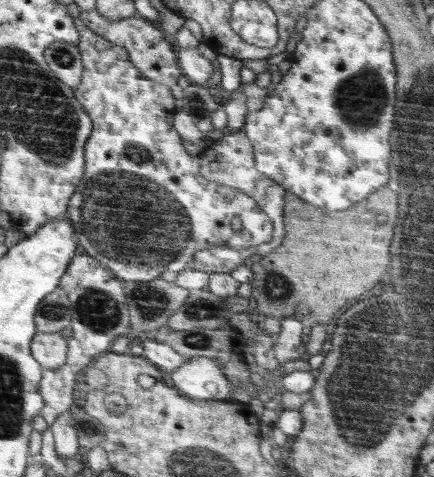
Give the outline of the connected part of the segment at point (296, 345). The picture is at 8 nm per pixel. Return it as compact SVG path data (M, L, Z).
M293 316L281 320L281 330L275 335L276 342L273 345L275 358L279 364L289 362L297 357L302 345L302 323Z

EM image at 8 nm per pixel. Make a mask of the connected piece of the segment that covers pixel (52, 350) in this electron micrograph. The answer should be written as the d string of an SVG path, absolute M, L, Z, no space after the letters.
M59 332L37 333L32 340L32 354L46 369L58 369L67 360L67 339Z

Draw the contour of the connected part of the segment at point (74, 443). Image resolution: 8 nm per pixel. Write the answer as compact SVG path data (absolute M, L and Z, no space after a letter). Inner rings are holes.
M71 412L58 415L50 428L55 443L55 453L58 458L79 458L83 451L80 438L77 436L76 424Z

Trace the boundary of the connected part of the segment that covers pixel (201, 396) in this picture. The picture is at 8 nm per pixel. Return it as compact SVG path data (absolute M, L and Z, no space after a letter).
M208 358L188 359L178 370L168 374L168 378L181 395L195 400L232 399L233 390L222 373L221 365Z

